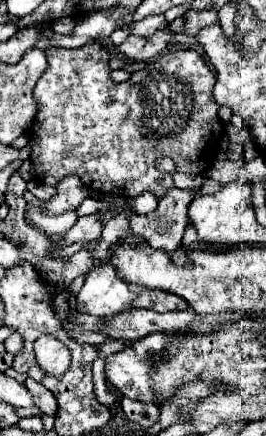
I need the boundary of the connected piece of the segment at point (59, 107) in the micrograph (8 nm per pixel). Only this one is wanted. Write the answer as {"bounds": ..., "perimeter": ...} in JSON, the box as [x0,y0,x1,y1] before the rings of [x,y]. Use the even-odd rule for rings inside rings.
{"bounds":[30,43,224,199],"perimeter":[[[86,43],[80,49],[46,49],[48,69],[34,87],[34,99],[40,105],[32,123],[32,131],[38,143],[32,147],[30,161],[38,183],[56,187],[64,177],[78,175],[80,181],[104,195],[136,197],[140,193],[152,193],[162,199],[174,187],[172,173],[156,167],[156,157],[170,157],[175,171],[186,175],[204,175],[220,149],[220,137],[224,135],[224,123],[218,117],[218,103],[212,97],[216,75],[206,65],[204,57],[194,49],[174,49],[164,53],[150,67],[136,71],[124,83],[110,81],[110,52],[96,43]]]}

